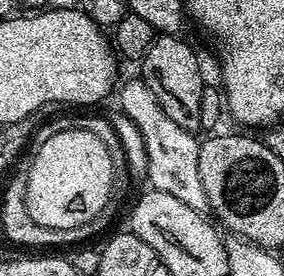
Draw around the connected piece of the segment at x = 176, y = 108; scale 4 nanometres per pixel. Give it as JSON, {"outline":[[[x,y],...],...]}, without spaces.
{"outline":[[[158,34],[147,53],[139,60],[140,78],[144,79],[147,89],[155,93],[155,101],[179,125],[179,129],[197,133],[201,131],[199,121],[199,100],[203,98],[203,89],[207,79],[201,76],[201,63],[189,43],[184,43],[177,35]]]}

